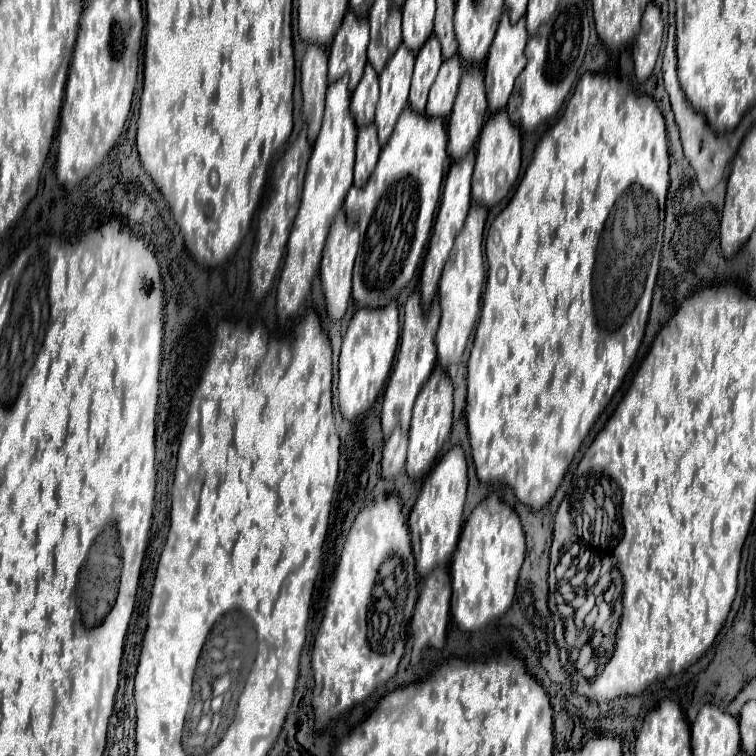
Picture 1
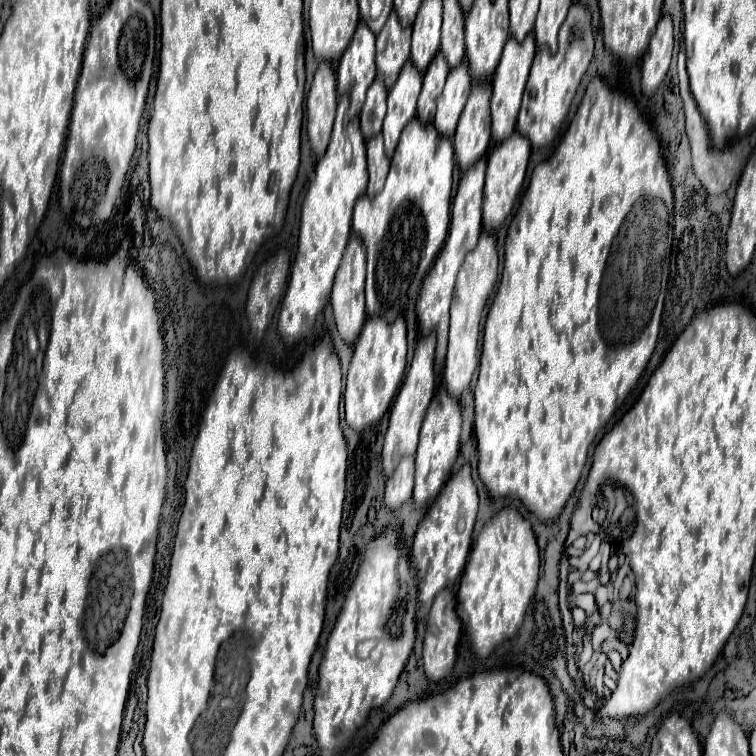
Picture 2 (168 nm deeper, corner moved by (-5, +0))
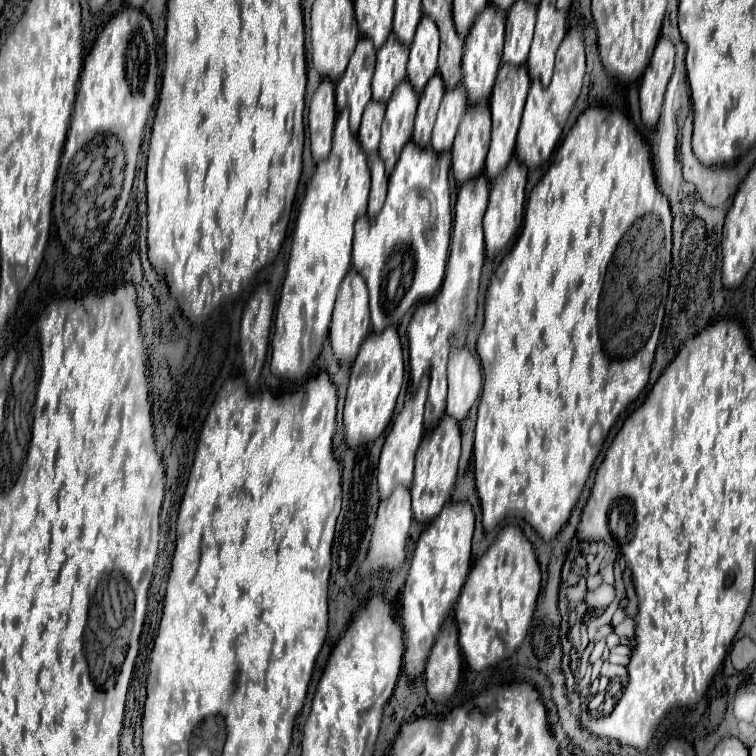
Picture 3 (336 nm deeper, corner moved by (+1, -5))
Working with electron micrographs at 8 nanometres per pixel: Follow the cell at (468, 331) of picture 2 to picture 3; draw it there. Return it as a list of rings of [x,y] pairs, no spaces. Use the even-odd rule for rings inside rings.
[[[468,346],[450,350],[448,358],[448,398],[446,414],[454,420],[468,416],[472,404],[480,398],[482,374]]]

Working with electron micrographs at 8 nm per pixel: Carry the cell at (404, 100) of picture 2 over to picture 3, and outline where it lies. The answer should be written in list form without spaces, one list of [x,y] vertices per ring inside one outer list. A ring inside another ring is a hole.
[[[408,80],[394,90],[390,102],[386,104],[386,116],[382,124],[382,140],[380,140],[380,158],[386,164],[386,174],[392,172],[402,146],[410,140],[414,114],[418,106],[418,92],[410,86]]]

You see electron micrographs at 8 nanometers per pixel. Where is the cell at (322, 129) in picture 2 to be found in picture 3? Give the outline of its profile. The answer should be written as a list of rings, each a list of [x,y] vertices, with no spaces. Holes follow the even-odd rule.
[[[324,78],[314,92],[308,108],[308,130],[312,158],[324,160],[330,154],[332,130],[336,120],[336,102],[334,102],[334,82]]]

